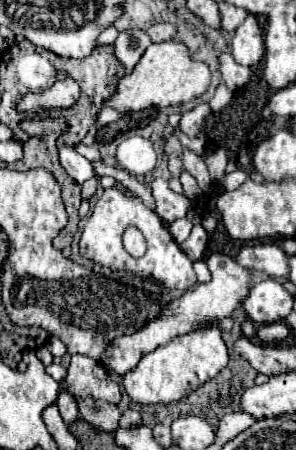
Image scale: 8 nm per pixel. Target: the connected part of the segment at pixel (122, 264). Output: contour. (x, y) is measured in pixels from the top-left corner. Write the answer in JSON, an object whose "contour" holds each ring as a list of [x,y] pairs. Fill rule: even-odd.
{"contour":[[[118,188],[104,190],[104,196],[98,200],[92,216],[88,218],[84,226],[82,240],[80,240],[80,252],[86,258],[92,258],[94,262],[110,266],[112,270],[130,270],[138,276],[152,276],[160,280],[164,288],[170,288],[170,290],[174,288],[186,290],[196,284],[192,260],[178,248],[178,244],[174,242],[172,234],[164,228],[160,218],[154,212],[150,212],[136,194],[128,196]],[[128,226],[136,226],[140,232],[144,232],[148,250],[142,258],[132,258],[122,246],[122,234]]]}

